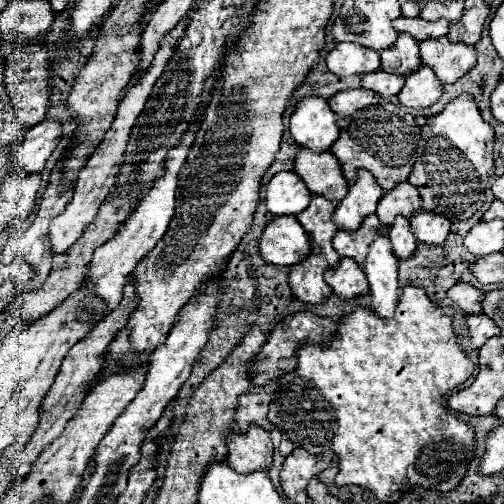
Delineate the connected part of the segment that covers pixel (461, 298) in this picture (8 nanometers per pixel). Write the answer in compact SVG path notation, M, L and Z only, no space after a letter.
M458 282L458 284L454 284L448 290L448 298L452 302L456 302L462 308L464 314L478 314L478 312L482 312L482 308L480 308L482 296L484 296L482 290L474 288L472 284L466 284L466 282Z

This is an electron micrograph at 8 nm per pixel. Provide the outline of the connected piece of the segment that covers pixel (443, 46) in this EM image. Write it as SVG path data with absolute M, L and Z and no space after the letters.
M446 36L422 40L418 46L422 64L430 66L444 84L458 80L472 68L472 64L476 64L474 46L466 46L462 42L450 42Z

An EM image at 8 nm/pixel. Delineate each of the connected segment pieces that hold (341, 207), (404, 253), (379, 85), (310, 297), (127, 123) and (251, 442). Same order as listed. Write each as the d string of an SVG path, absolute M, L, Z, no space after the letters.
M358 170L356 180L348 184L348 194L334 208L334 222L338 228L354 230L368 214L376 212L376 204L382 198L384 190L378 186L374 176L368 170Z
M398 216L398 220L390 226L388 236L392 242L392 250L398 258L408 258L416 250L416 236L412 234L412 228L406 216Z
M368 72L362 74L362 86L368 90L374 90L380 96L396 96L402 90L404 78L400 74L388 74L388 72Z
M308 254L306 260L294 264L288 274L288 284L294 298L308 304L324 302L324 298L332 294L332 288L324 282L326 268L328 264L322 254Z
M186 18L180 20L178 28L174 32L170 32L170 36L166 36L166 40L162 40L158 54L154 56L154 64L152 68L148 68L142 74L140 84L136 84L134 88L130 88L128 96L120 100L120 108L118 114L110 126L110 130L106 132L104 140L100 142L100 146L94 150L94 154L90 156L88 164L84 164L82 172L78 174L78 180L74 184L74 196L72 200L66 204L64 212L60 216L56 216L50 222L50 244L52 244L52 254L62 254L66 252L86 230L86 226L96 218L96 212L102 204L102 200L106 200L110 196L110 192L114 190L114 176L118 174L118 164L122 164L122 152L126 150L126 136L130 136L130 128L134 126L134 120L138 118L138 114L144 108L146 98L150 96L150 88L154 86L154 80L158 80L158 76L162 74L162 68L166 66L166 62L170 60L170 52L174 48L174 40L178 40L178 36L182 34L182 28L186 28Z
M250 424L246 432L232 430L226 438L228 446L228 464L236 472L250 472L250 470L268 470L272 464L272 440L268 432L258 426Z

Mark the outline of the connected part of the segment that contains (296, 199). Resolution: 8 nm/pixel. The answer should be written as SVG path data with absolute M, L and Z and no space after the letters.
M278 172L266 184L266 208L274 216L298 214L310 204L310 190L294 172Z

